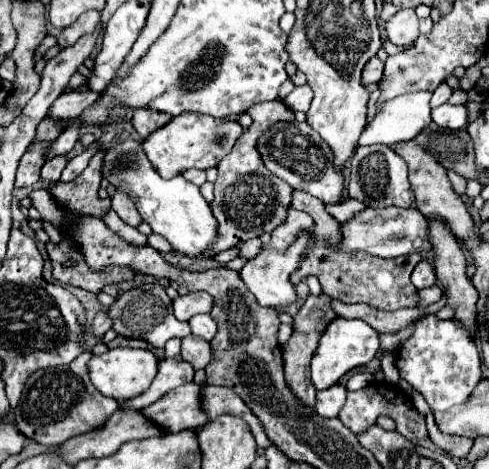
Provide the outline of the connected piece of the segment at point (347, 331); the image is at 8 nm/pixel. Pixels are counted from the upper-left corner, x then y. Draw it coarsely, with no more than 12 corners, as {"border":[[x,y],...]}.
{"border":[[334,319],[312,357],[322,391],[380,349],[362,319]]}

